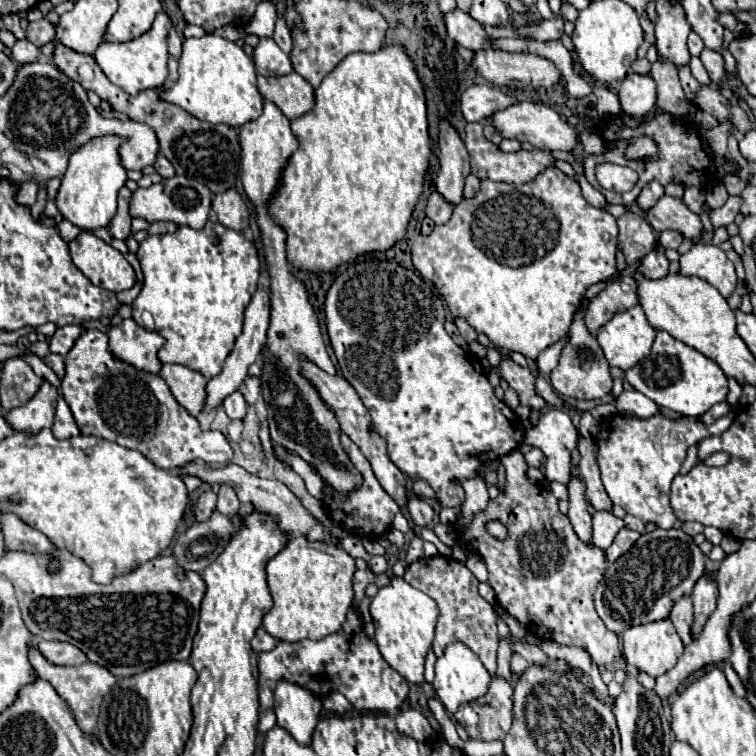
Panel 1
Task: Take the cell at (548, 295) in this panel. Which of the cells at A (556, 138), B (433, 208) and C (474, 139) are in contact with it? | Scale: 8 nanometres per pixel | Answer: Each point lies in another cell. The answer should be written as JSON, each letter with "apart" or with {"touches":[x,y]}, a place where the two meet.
{"A":"apart","B":{"touches":[448,220]},"C":{"touches":[515,183]}}

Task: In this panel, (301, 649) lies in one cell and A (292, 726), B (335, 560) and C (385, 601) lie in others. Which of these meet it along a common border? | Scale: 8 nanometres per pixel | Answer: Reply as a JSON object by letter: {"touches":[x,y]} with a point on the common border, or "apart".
{"A":{"touches":[298,685]},"B":{"touches":[329,633]},"C":{"touches":[390,665]}}

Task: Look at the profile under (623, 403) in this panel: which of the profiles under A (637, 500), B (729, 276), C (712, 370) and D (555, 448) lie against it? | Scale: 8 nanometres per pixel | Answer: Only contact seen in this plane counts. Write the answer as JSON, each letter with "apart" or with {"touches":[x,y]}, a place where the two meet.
{"A":{"touches":[636,416]},"B":"apart","C":{"touches":[646,396]},"D":"apart"}

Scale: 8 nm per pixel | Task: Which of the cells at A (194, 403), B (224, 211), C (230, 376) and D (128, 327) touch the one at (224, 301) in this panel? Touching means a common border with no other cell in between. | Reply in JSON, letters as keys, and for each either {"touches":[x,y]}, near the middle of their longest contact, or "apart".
{"A":{"touches":[188,367]},"B":{"touches":[227,227]},"C":{"touches":[238,336]},"D":{"touches":[161,347]}}

